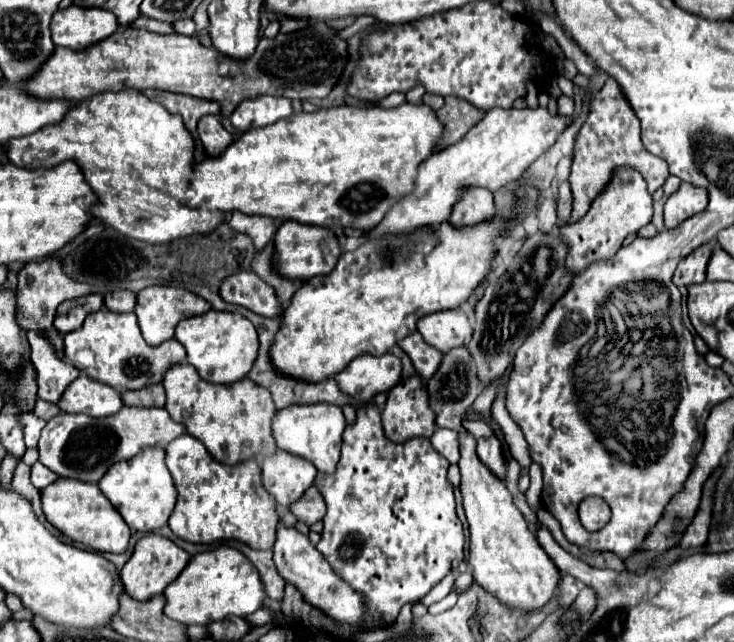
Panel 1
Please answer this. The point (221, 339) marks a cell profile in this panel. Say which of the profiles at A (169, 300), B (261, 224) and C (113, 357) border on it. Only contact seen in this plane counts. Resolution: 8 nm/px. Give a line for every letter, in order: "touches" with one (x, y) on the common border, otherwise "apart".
A: touches (188, 317)
B: apart
C: touches (183, 347)

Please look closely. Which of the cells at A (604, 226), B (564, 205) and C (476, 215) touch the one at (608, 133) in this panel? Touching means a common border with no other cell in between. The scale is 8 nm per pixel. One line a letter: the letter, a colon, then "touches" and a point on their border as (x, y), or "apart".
A: touches (609, 183)
B: touches (572, 200)
C: apart

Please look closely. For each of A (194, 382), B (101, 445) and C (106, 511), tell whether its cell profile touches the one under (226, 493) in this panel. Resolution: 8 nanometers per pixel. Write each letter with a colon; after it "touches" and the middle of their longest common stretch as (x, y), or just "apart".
A: touches (213, 456)
B: touches (173, 439)
C: apart

